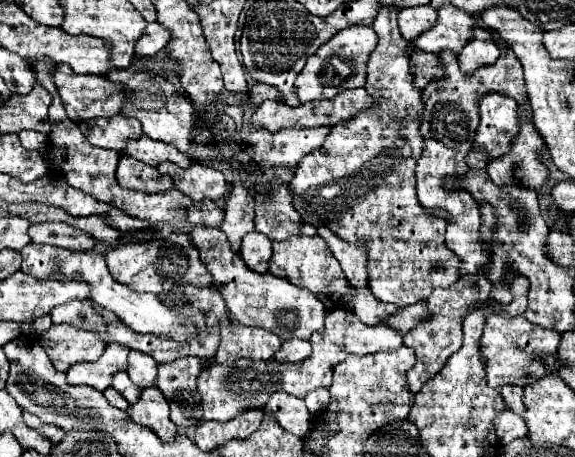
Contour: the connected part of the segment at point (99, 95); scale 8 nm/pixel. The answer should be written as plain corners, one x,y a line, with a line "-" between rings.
56,65
54,67
54,85
58,89
60,101
66,109
66,115
74,121
86,121
92,117
112,117
118,115
122,109
122,101
126,99
124,91
118,91
114,83
104,79
102,75
76,75
68,65

